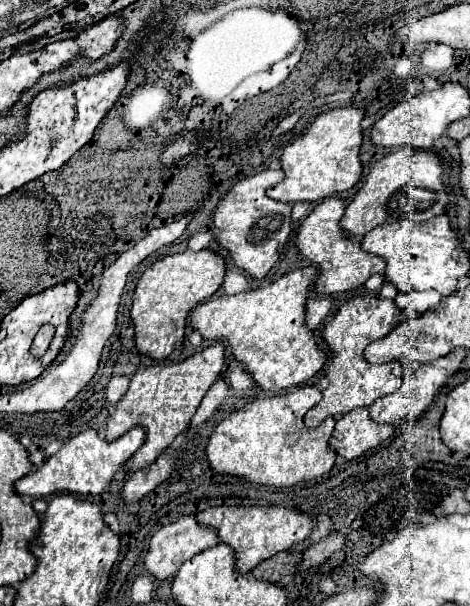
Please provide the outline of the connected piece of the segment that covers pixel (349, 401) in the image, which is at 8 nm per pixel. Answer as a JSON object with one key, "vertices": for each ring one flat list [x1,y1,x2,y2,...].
{"vertices":[[375,295,367,297,355,297,347,301,337,315,323,327,323,341,329,347,329,363,325,377,329,379,329,385,321,391,321,401,309,409,303,417,307,427,319,427,327,417,341,417,357,407,369,407,375,399,395,393,401,385,403,365,401,363,383,363,383,365,369,365,365,363,363,351,369,343,385,337,395,325,397,325,399,309,391,299,379,299]]}

